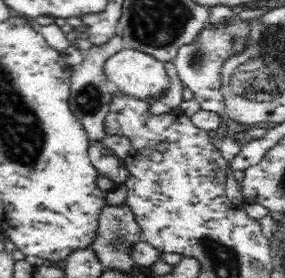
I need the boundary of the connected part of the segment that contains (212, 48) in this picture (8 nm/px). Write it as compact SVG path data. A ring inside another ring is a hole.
M237 16L233 17L233 20L225 29L214 30L208 25L198 35L197 41L181 46L181 49L172 61L183 85L193 91L194 99L197 99L197 103L200 103L200 109L214 111L223 117L223 123L220 128L222 134L226 130L228 117L226 115L226 107L224 106L223 94L221 94L220 90L221 80L219 71L229 56L236 55L243 50L242 46L246 43L246 38L250 31L250 23L240 21L237 19ZM233 37L238 38L235 45L233 44Z

